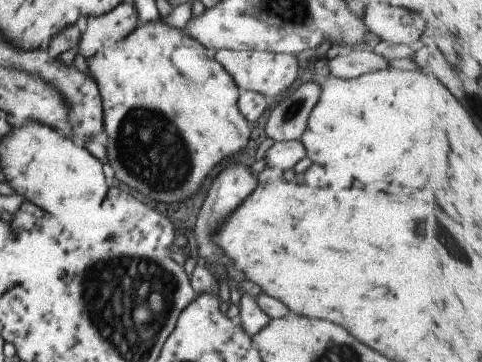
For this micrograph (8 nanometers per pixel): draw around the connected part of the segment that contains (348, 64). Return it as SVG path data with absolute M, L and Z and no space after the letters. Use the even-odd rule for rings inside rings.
M360 48L344 50L334 59L329 60L330 73L337 79L359 77L363 73L369 73L375 69L385 69L385 67L387 67L387 61L383 57Z

